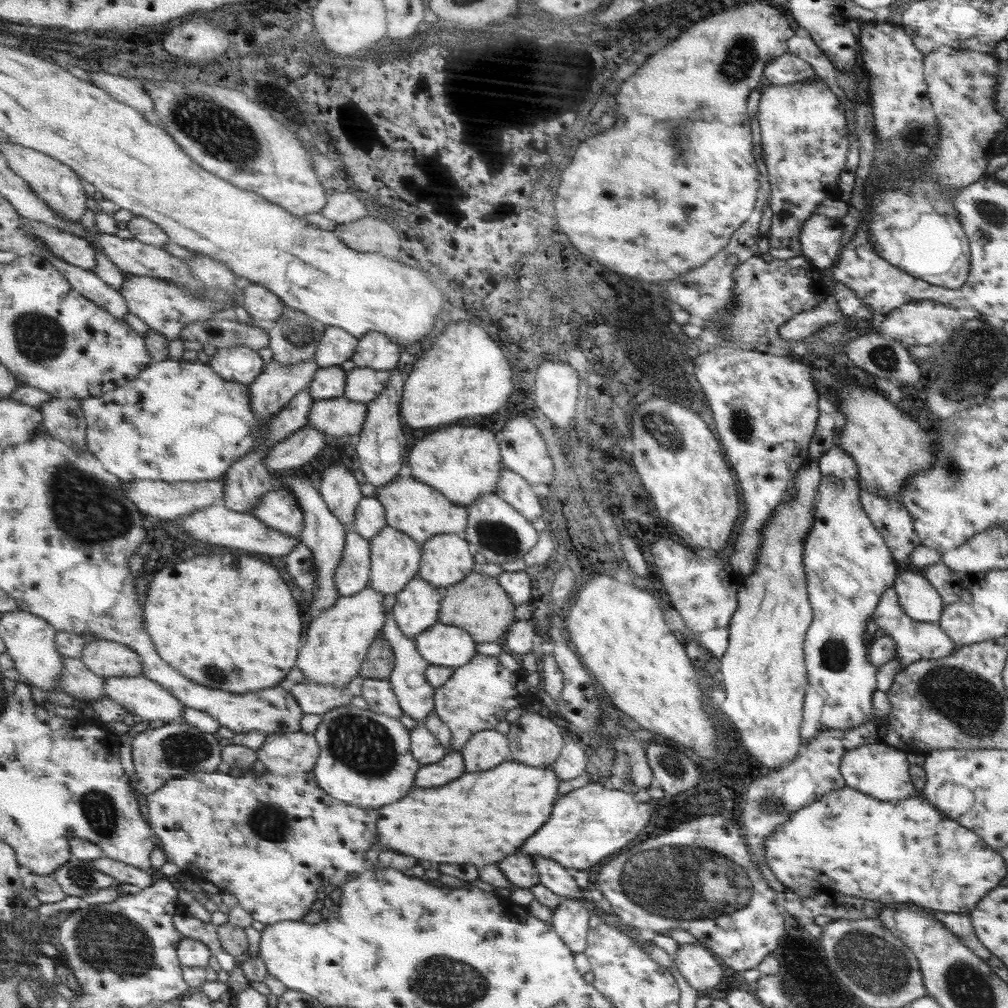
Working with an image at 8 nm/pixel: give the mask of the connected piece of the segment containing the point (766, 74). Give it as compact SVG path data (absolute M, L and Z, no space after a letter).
M789 54L773 58L761 72L761 78L769 82L769 86L795 86L803 82L821 82L815 72L801 58L793 58Z

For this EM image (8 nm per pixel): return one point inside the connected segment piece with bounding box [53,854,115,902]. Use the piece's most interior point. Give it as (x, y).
(78, 877)

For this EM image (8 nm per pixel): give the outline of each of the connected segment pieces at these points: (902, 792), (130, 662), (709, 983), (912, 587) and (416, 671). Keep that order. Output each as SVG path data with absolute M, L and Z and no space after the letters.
M877 742L877 744L863 744L863 746L857 746L849 752L845 752L845 756L841 756L839 772L845 782L845 788L853 788L879 802L893 804L893 802L921 796L921 792L911 782L909 766L911 764L907 762L907 752L897 750L885 742Z
M95 638L85 646L81 660L101 678L131 678L145 672L145 668L141 666L141 658L129 646L119 642Z
M679 946L671 960L695 992L713 994L721 984L721 966L705 946Z
M911 570L899 572L893 590L899 606L909 618L913 618L915 622L929 622L929 624L939 622L945 604L921 574Z
M387 614L385 628L383 628L381 636L385 636L391 642L393 654L397 656L397 666L395 666L393 676L389 678L389 682L391 682L393 690L395 690L395 694L399 698L399 704L405 710L405 716L413 718L419 726L423 726L423 722L427 722L427 718L437 710L437 690L431 686L431 682L427 678L427 672L429 672L431 664L421 656L421 652L417 648L417 642L403 634L403 630L401 630L395 616Z

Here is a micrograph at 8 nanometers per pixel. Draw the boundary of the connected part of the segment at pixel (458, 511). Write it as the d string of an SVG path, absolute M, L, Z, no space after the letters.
M409 476L409 478L399 478L387 488L379 490L377 496L387 510L387 522L391 528L407 534L411 540L417 542L417 546L425 546L429 540L445 534L453 534L465 540L465 534L469 530L469 512L465 506L459 506L451 502L443 492L427 486L425 482Z

